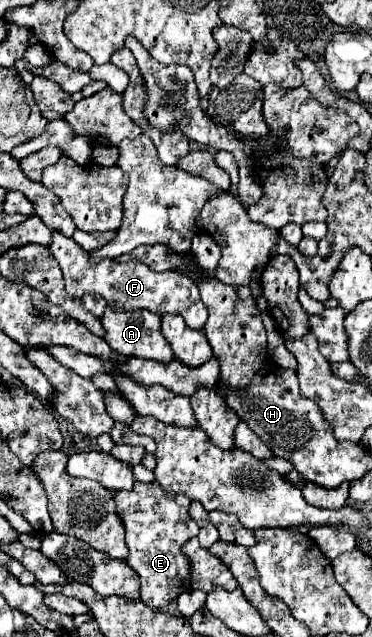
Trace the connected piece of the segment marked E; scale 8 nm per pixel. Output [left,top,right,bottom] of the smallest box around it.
[114,481,198,609]

